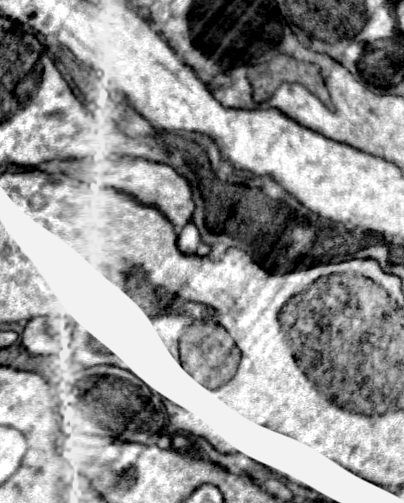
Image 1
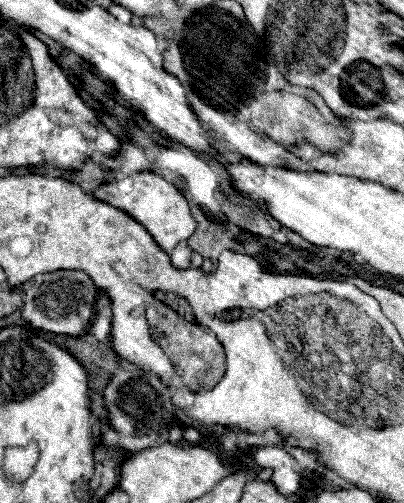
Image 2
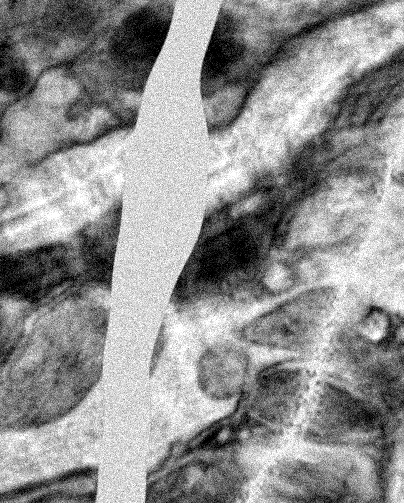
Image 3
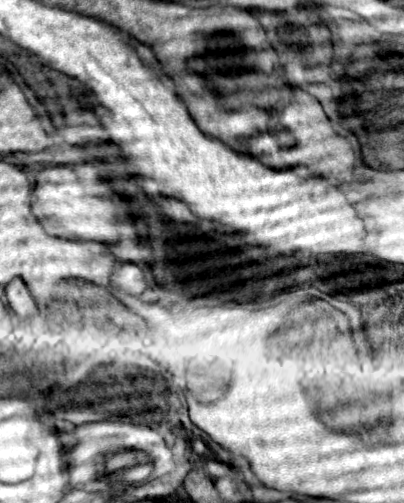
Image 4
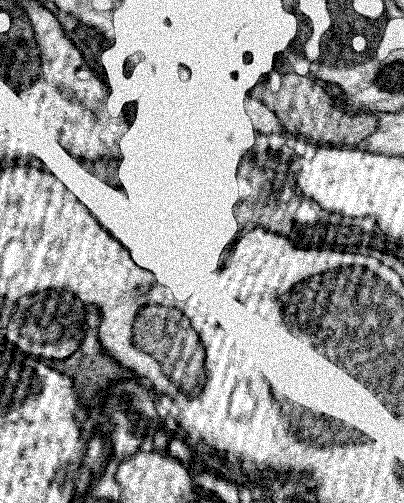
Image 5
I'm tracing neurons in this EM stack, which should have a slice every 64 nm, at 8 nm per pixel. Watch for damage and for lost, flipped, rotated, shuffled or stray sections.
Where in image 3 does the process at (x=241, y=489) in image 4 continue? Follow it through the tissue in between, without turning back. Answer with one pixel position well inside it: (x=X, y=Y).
(x=189, y=478)

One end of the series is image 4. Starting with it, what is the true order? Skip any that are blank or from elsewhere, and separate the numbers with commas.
4, 3, 1, 2, 5

